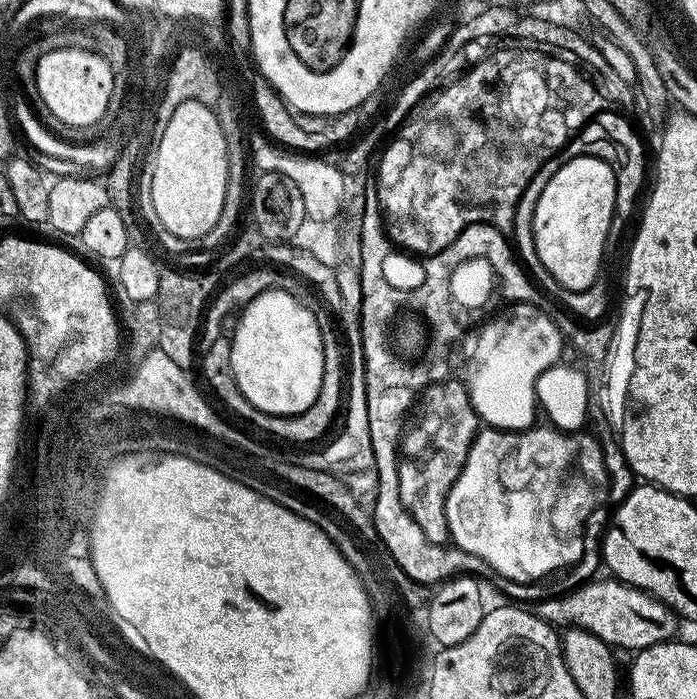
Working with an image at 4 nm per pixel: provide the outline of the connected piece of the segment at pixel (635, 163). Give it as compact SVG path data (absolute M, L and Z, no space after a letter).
M610 118L607 122L592 124L592 128L588 128L588 132L584 132L584 136L580 136L580 140L576 140L576 144L572 144L572 148L563 149L562 159L546 165L540 172L540 176L537 176L536 180L529 185L528 192L523 194L517 211L517 221L510 227L510 240L518 253L520 264L523 265L528 276L542 293L547 294L549 290L560 284L552 277L550 270L546 270L546 266L542 266L542 258L538 258L538 250L534 246L534 234L532 233L534 206L538 202L542 190L546 190L546 182L550 182L550 178L554 178L556 171L566 162L570 162L573 156L596 156L599 160L610 164L616 175L615 212L635 213L638 208L636 195L639 194L640 187L644 184L644 154L646 154L646 144L636 144L637 138L639 136L632 136L632 132L628 132L628 124L624 124L624 120Z

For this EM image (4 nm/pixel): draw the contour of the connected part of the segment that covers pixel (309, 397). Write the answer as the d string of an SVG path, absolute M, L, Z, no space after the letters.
M272 288L258 294L239 316L236 333L230 336L230 362L244 397L258 410L275 416L305 412L318 398L324 377L324 347L314 314L289 292Z

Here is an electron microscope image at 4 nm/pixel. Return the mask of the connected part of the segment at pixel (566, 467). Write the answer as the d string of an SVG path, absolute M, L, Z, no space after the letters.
M488 426L477 432L462 474L458 474L452 487L458 490L458 494L462 494L460 488L464 488L466 498L472 504L482 506L478 514L490 518L486 526L492 530L492 540L496 538L496 542L500 544L494 544L494 550L486 550L488 544L482 544L478 546L480 550L476 556L482 558L482 562L489 564L497 577L512 584L536 584L543 576L548 576L551 572L559 573L561 570L571 569L582 556L581 545L579 543L576 545L575 539L565 539L552 525L552 512L558 508L556 497L566 480L564 475L571 470L572 463L580 452L578 438L580 436L561 432L553 426L545 427L533 426L523 430L505 430Z

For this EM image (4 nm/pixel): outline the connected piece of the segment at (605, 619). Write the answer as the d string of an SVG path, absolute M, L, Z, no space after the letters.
M598 578L586 585L581 585L567 594L560 594L564 596L556 596L553 600L551 598L545 598L539 601L534 608L536 616L553 626L564 624L563 626L586 630L590 634L602 638L616 650L621 650L620 648L632 648L631 650L649 648L655 644L671 641L677 635L678 617L661 600L656 600L650 593L642 591L641 588L632 588L628 584L623 584L618 579L600 579Z

